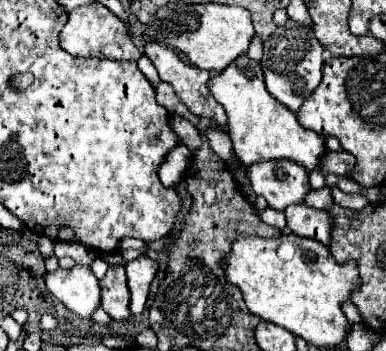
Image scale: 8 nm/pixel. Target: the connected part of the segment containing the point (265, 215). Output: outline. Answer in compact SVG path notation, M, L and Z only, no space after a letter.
M266 207L264 211L256 211L256 215L262 217L262 223L266 223L266 225L272 225L276 229L284 229L286 227L286 219L284 219L282 211L276 211L276 209Z

